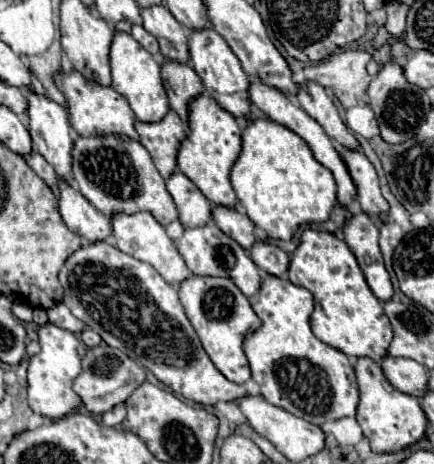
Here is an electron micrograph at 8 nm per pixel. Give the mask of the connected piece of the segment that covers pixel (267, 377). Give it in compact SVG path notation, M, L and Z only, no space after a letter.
M266 276L258 296L252 300L252 308L258 314L258 318L262 320L262 326L256 332L252 332L250 336L246 336L244 352L246 352L246 358L248 358L250 368L252 368L252 378L260 384L262 396L270 404L284 408L290 414L304 418L310 424L318 424L318 426L328 422L328 420L356 416L358 384L356 384L356 376L354 376L354 368L350 364L350 358L346 354L342 354L340 350L318 340L312 334L312 330L308 328L310 314L314 310L312 294L306 288L294 286L292 282L288 282L284 278Z

